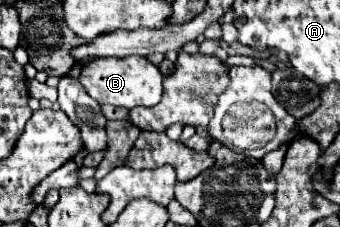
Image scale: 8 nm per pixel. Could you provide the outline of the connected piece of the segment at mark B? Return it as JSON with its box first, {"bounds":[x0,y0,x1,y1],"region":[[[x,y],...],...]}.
{"bounds":[79,58,163,110],"region":[[[97,58],[83,68],[79,82],[99,104],[113,104],[131,110],[135,106],[155,106],[161,100],[163,76],[159,68],[153,66],[147,58]]]}

